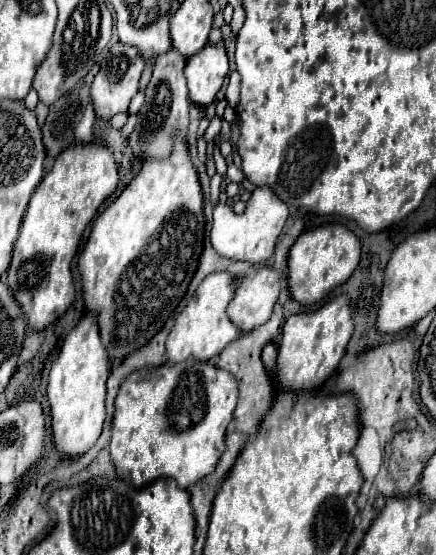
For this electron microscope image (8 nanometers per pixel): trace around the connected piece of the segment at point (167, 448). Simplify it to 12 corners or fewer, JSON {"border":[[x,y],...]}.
{"border":[[186,360],[128,374],[110,456],[142,488],[212,474],[238,384]]}

